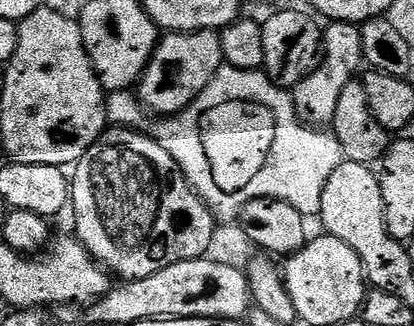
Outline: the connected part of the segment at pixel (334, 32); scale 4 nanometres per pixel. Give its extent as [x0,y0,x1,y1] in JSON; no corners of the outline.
[293,22,364,128]

